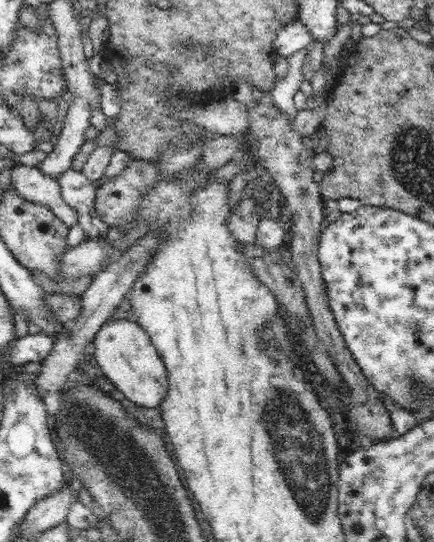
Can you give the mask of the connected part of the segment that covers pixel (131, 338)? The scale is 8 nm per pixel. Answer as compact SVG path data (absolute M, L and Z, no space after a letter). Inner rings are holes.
M115 318L107 322L91 342L91 352L103 370L103 374L115 384L123 396L139 406L157 408L167 398L167 368L161 360L155 344L151 342L151 336L147 330L143 330L135 320L131 318Z

